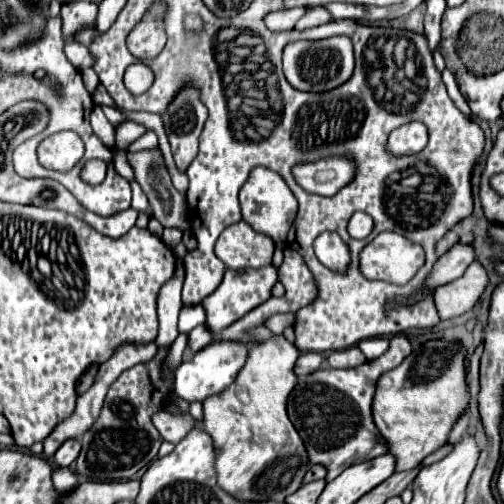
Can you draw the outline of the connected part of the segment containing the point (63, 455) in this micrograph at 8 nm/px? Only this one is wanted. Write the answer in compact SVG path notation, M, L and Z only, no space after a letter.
M70 438L70 440L66 440L66 442L56 450L56 454L54 454L54 464L56 464L56 466L70 466L70 464L78 458L78 454L80 454L80 442L74 440L74 438Z

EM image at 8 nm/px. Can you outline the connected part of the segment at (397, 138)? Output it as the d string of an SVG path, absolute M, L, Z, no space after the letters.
M410 122L400 128L396 128L390 134L388 146L394 150L394 154L416 154L420 148L424 148L428 142L428 130L422 122Z

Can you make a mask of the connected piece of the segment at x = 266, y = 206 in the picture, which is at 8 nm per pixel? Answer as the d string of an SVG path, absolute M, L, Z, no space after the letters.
M254 168L246 180L246 184L240 190L240 206L242 206L242 218L256 230L266 236L270 236L278 246L286 240L286 234L292 226L292 220L296 216L298 204L286 182L270 168Z

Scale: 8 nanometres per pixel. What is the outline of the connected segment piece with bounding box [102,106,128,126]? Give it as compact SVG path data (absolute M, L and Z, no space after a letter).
M102 106L102 110L104 110L104 114L106 114L106 118L110 120L110 124L112 124L112 126L120 126L120 124L128 122L128 118L126 118L126 116L124 116L120 110L116 110L116 108Z

